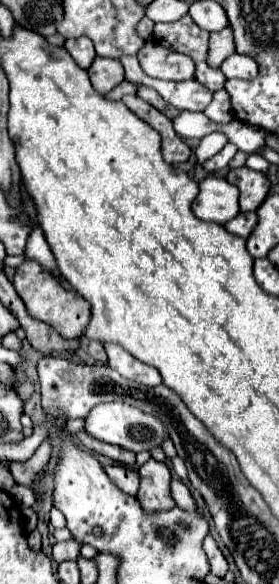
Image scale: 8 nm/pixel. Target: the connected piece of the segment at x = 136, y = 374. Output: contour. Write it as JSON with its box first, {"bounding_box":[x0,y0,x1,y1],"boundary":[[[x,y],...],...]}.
{"bounding_box":[103,342,161,386],"boundary":[[[103,342],[103,348],[109,356],[109,366],[113,366],[113,370],[117,370],[121,376],[125,376],[129,380],[135,380],[135,382],[141,382],[145,386],[161,384],[161,374],[153,366],[147,366],[147,364],[139,362],[129,352],[125,352],[119,344]]]}

